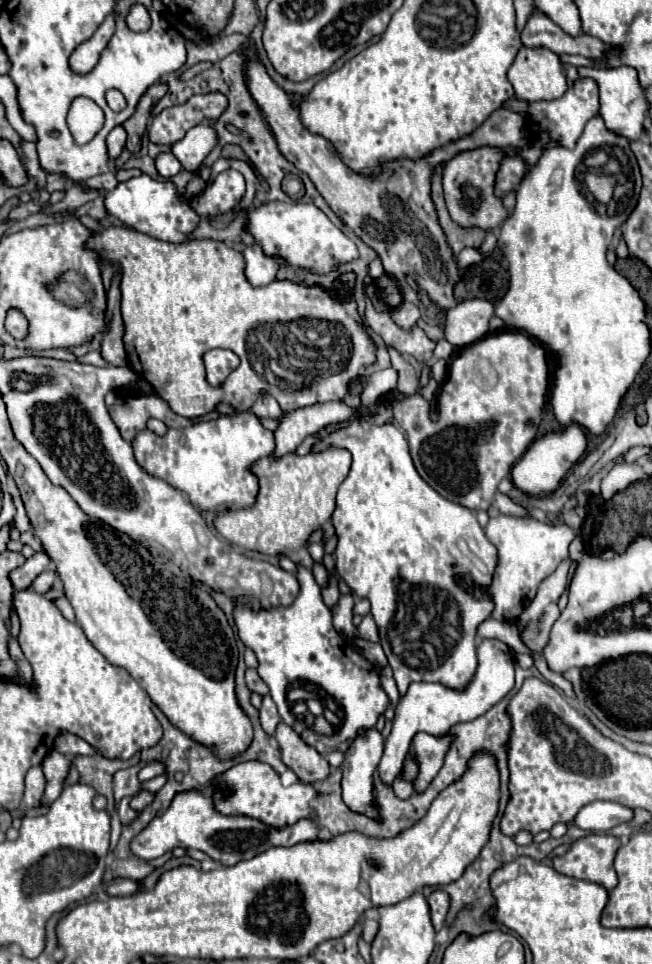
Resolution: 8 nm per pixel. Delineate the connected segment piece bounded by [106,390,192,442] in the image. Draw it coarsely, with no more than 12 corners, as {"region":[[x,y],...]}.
{"region":[[120,390],[106,406],[128,442],[158,418],[168,428],[192,420],[174,414],[160,396],[132,398]]}

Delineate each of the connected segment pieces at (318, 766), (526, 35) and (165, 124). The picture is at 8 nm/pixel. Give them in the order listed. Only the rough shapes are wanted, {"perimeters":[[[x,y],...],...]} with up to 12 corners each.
{"perimeters":[[[278,724],[282,762],[300,782],[324,780],[330,766],[288,724]],[[534,10],[522,46],[556,54],[604,58],[606,46],[588,34],[568,36]],[[222,92],[164,108],[148,126],[150,142],[172,146],[192,126],[218,120]]]}

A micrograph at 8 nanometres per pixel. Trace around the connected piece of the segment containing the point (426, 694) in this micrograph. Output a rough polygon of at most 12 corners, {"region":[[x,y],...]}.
{"region":[[482,640],[462,690],[412,682],[378,772],[394,782],[414,734],[442,736],[514,688],[514,656]]}

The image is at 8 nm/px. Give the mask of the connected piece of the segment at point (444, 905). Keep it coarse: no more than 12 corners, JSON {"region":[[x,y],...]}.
{"region":[[444,890],[428,896],[432,924],[444,926],[450,908],[450,896]]}

